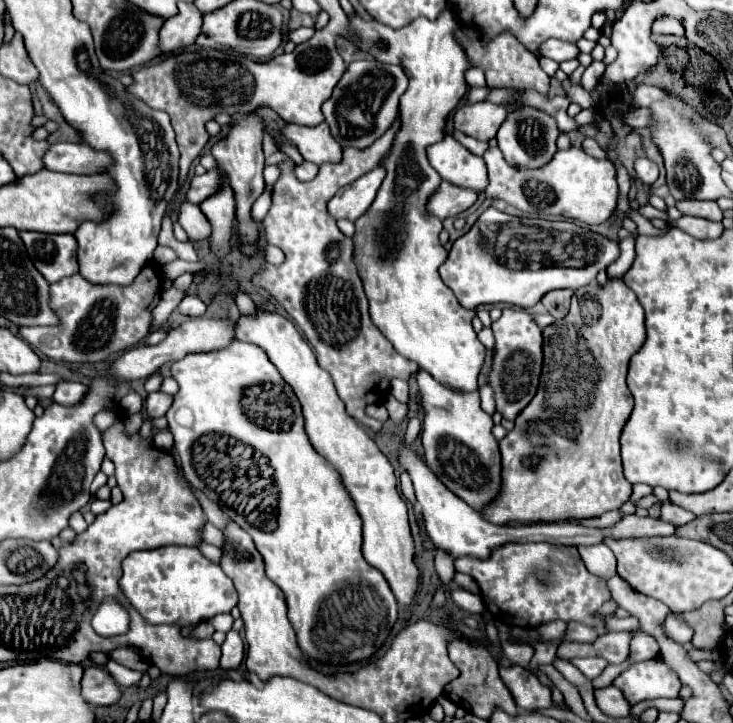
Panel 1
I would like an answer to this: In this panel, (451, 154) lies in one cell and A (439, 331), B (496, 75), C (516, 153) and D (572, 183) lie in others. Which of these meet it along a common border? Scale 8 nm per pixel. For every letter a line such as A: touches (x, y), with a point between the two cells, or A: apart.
A: touches (428, 159)
B: apart
C: apart
D: touches (487, 172)

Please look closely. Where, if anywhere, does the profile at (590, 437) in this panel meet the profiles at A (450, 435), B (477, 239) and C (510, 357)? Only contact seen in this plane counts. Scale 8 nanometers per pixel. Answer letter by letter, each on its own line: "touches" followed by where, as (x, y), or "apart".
A: touches (501, 485)
B: touches (584, 286)
C: touches (538, 379)

